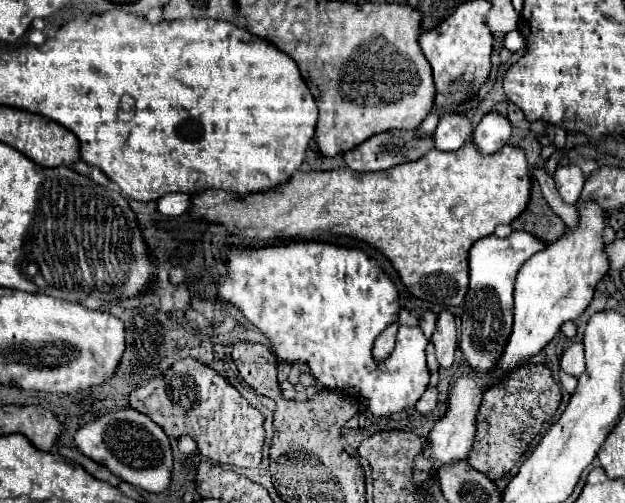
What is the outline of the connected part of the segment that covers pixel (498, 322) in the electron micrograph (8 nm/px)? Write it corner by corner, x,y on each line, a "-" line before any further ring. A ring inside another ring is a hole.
514,231
510,237
500,239
496,235
484,237
476,241
470,249
470,289
464,299
464,313
462,313
462,333
460,333
460,351
468,367
476,371
490,371
500,361
508,337
512,333
512,293
514,293
514,279
520,267
540,249
546,245
532,237
526,231

